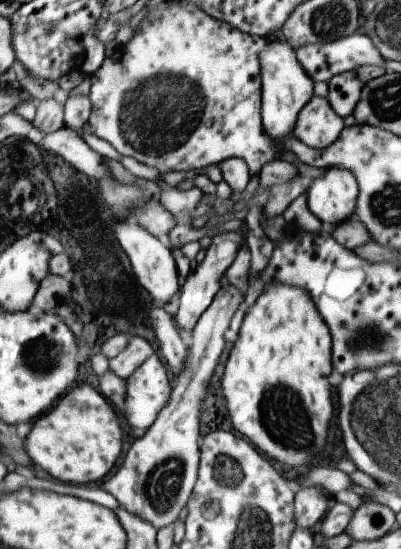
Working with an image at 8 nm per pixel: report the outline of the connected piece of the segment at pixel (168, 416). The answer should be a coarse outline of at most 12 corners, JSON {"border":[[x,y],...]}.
{"border":[[245,292],[192,331],[169,407],[99,489],[158,530],[187,507],[201,404]]}

